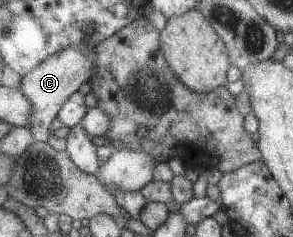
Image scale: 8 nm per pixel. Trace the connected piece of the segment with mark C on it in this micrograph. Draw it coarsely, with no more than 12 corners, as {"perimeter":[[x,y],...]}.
{"perimeter":[[94,47],[56,51],[22,75],[26,126],[47,143],[62,103],[94,75]]}

